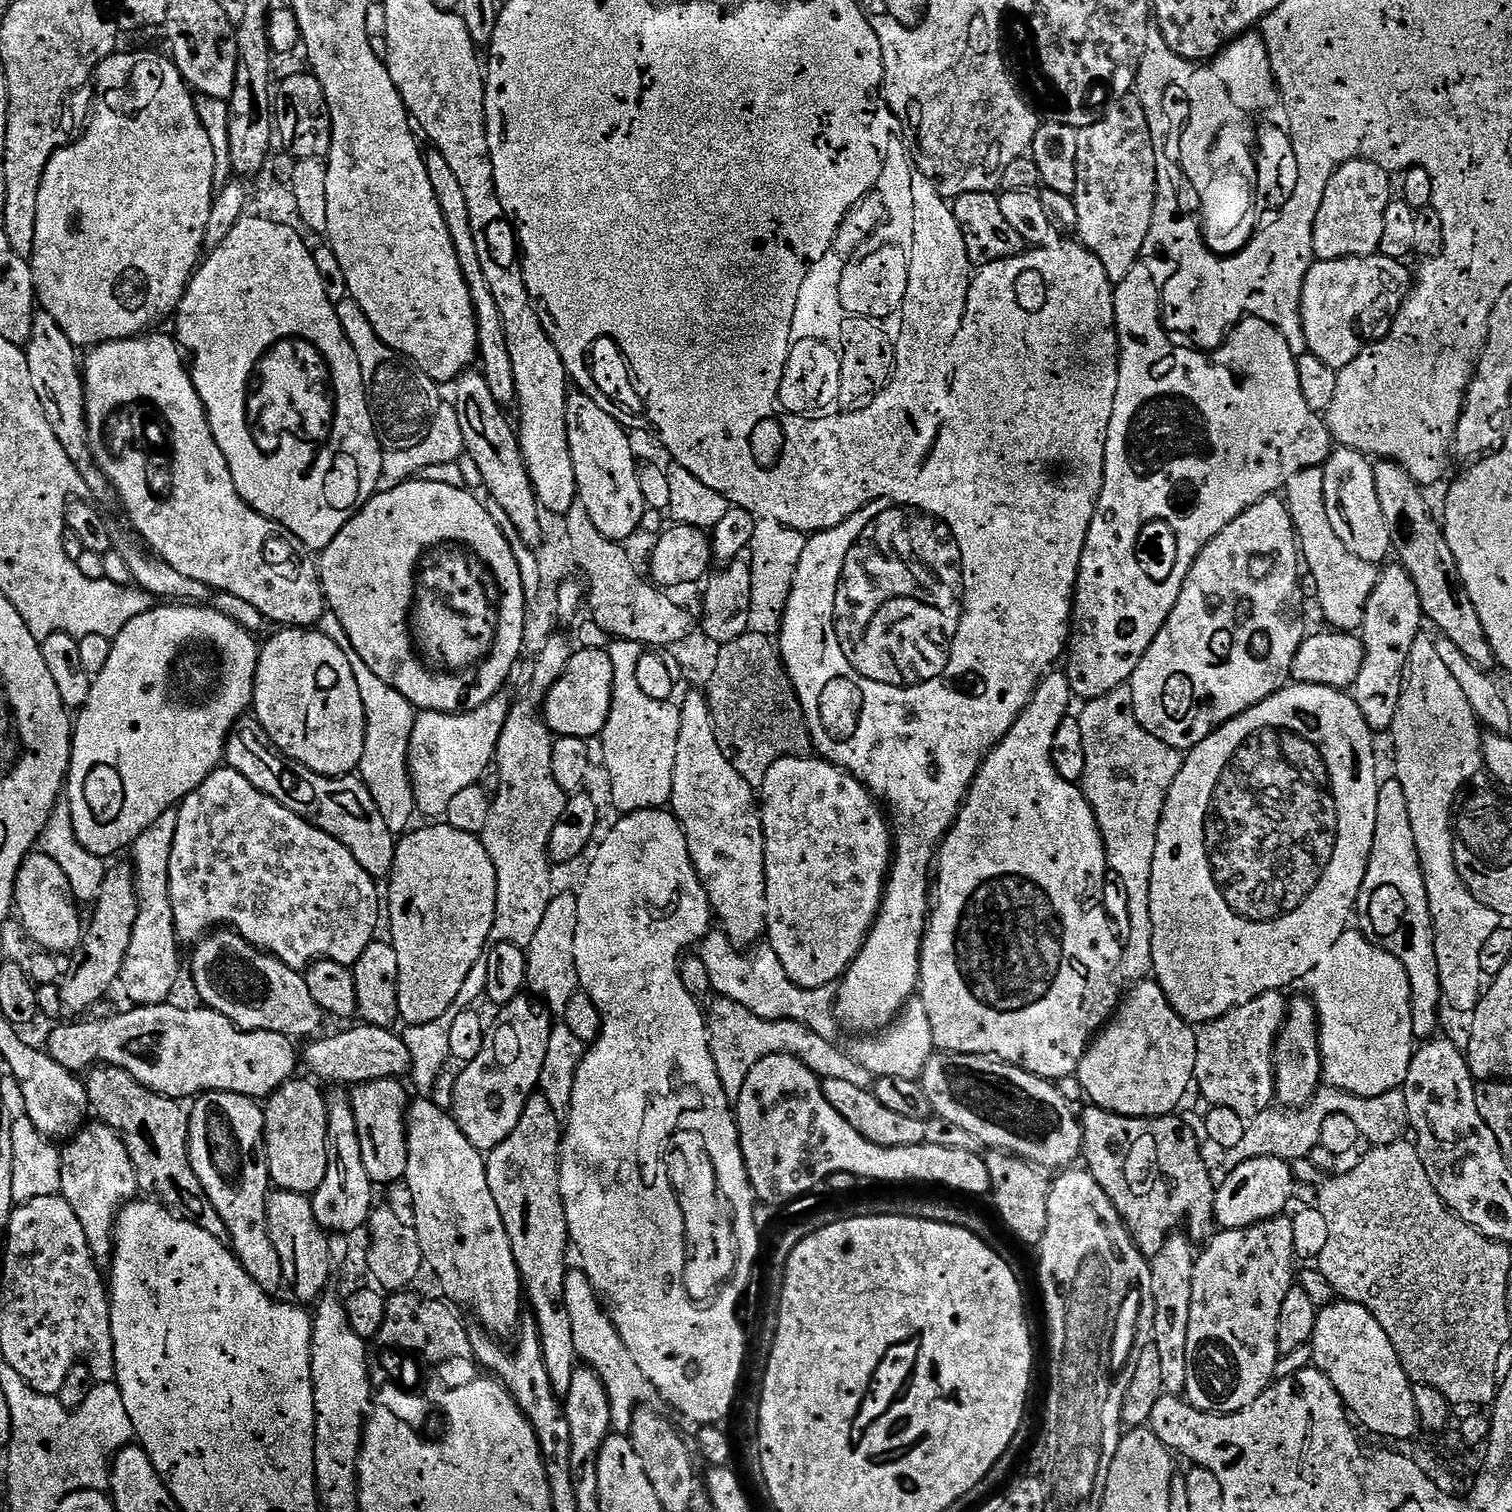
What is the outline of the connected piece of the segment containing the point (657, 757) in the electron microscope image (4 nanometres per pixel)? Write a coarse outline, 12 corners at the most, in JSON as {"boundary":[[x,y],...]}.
{"boundary":[[613,639],[602,733],[617,813],[672,798],[680,709],[638,687],[641,645]]}

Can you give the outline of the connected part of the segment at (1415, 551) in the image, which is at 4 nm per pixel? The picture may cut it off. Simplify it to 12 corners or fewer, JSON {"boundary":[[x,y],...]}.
{"boundary":[[1372,465],[1395,559],[1420,611],[1495,669],[1443,527],[1405,468]]}

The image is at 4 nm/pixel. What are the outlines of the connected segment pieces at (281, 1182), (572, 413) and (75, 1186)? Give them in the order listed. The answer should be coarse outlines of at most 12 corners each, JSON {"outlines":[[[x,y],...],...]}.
{"outlines":[[[285,1082],[263,1105],[262,1156],[277,1189],[322,1186],[324,1100]],[[579,390],[566,422],[577,497],[608,540],[646,505],[625,425]],[[93,1122],[63,1153],[60,1192],[93,1257],[114,1251],[138,1192],[114,1129]]]}

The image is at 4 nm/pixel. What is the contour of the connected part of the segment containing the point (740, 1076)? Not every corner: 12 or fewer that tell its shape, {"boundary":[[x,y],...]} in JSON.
{"boundary":[[733,1000],[706,1008],[712,1057],[730,1102],[775,1047],[767,1021]]}

